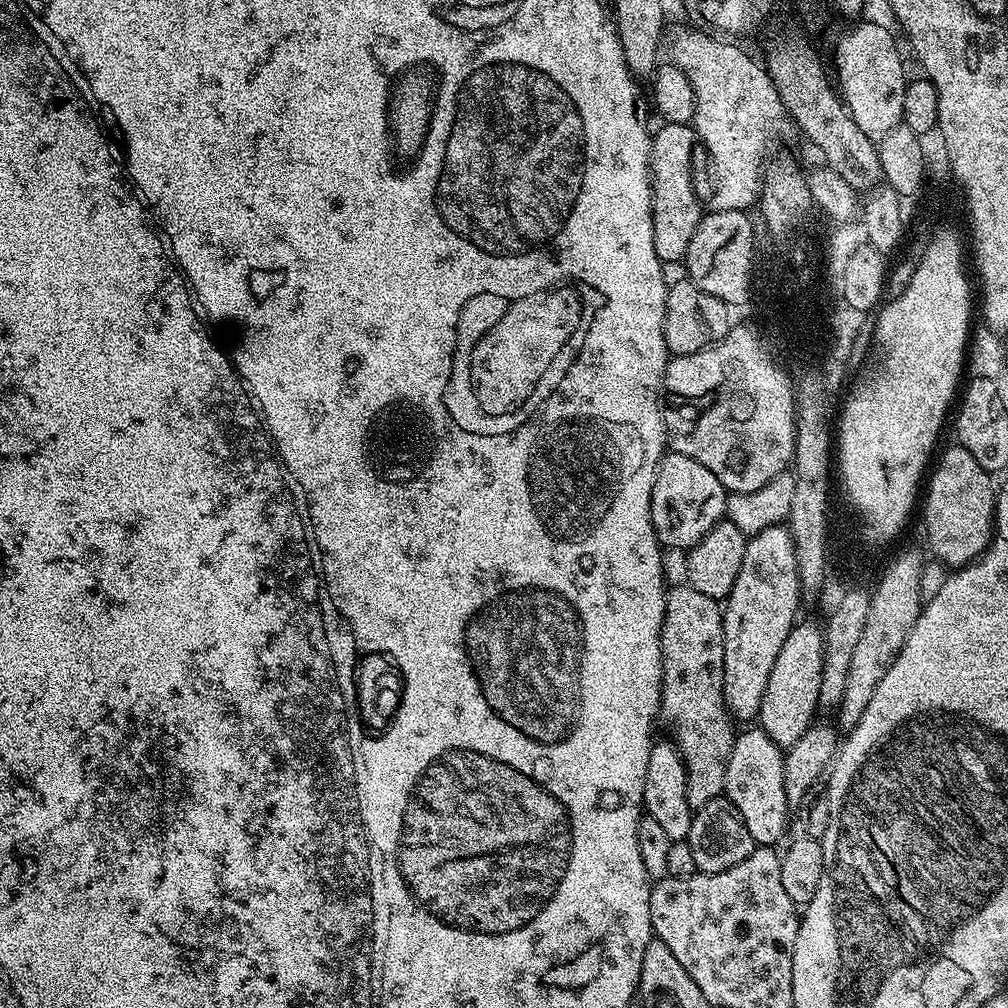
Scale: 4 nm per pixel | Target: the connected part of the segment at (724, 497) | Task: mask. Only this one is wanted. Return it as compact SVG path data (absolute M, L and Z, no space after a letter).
M669 451L656 469L656 481L652 487L650 518L654 522L656 536L665 549L687 550L704 537L713 526L725 519L729 493L724 484L702 462Z

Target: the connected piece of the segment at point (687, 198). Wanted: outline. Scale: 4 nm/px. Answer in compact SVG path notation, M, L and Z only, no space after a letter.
M661 123L652 136L652 221L654 222L654 250L665 265L679 265L696 231L700 228L700 200L692 185L692 151L698 148L698 137L692 124Z

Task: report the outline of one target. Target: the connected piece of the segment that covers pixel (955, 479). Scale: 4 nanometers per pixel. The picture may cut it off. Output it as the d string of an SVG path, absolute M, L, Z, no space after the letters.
M953 446L940 456L940 465L933 467L932 481L928 484L928 501L924 504L924 528L928 531L928 544L941 565L955 570L971 564L988 548L994 531L994 484L993 477L978 462L974 462L974 454L964 448Z

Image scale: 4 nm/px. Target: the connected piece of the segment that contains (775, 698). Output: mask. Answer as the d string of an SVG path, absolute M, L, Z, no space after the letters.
M792 625L778 658L774 658L774 670L770 670L770 682L766 682L766 694L762 694L762 706L758 717L759 727L782 749L787 750L806 734L818 716L818 686L822 686L824 665L824 634L821 625Z

